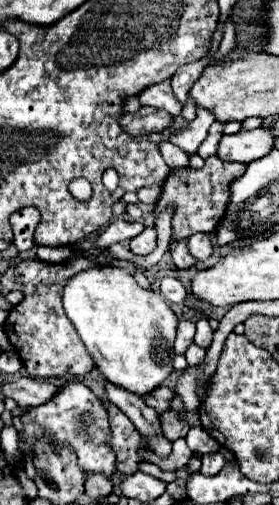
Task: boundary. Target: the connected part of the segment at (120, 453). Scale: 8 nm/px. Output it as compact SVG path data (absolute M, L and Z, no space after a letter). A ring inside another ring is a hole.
M105 402L105 410L109 410L109 426L111 426L111 436L109 436L109 448L115 452L117 458L117 472L121 474L133 474L139 470L139 462L143 458L139 456L141 450L147 450L149 444L145 442L145 436L141 436L133 422L111 402Z

